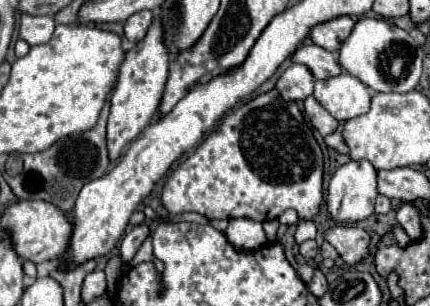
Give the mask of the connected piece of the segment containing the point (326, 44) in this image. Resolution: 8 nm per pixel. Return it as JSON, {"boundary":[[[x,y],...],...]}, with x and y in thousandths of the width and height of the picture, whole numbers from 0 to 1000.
{"boundary":[[[786,52],[786,59],[772,59],[763,72],[735,78],[721,98],[721,124],[735,150],[749,150],[767,170],[781,170],[791,157],[791,144],[805,131],[805,118],[814,111],[819,85],[823,85],[823,65],[814,52]]]}

